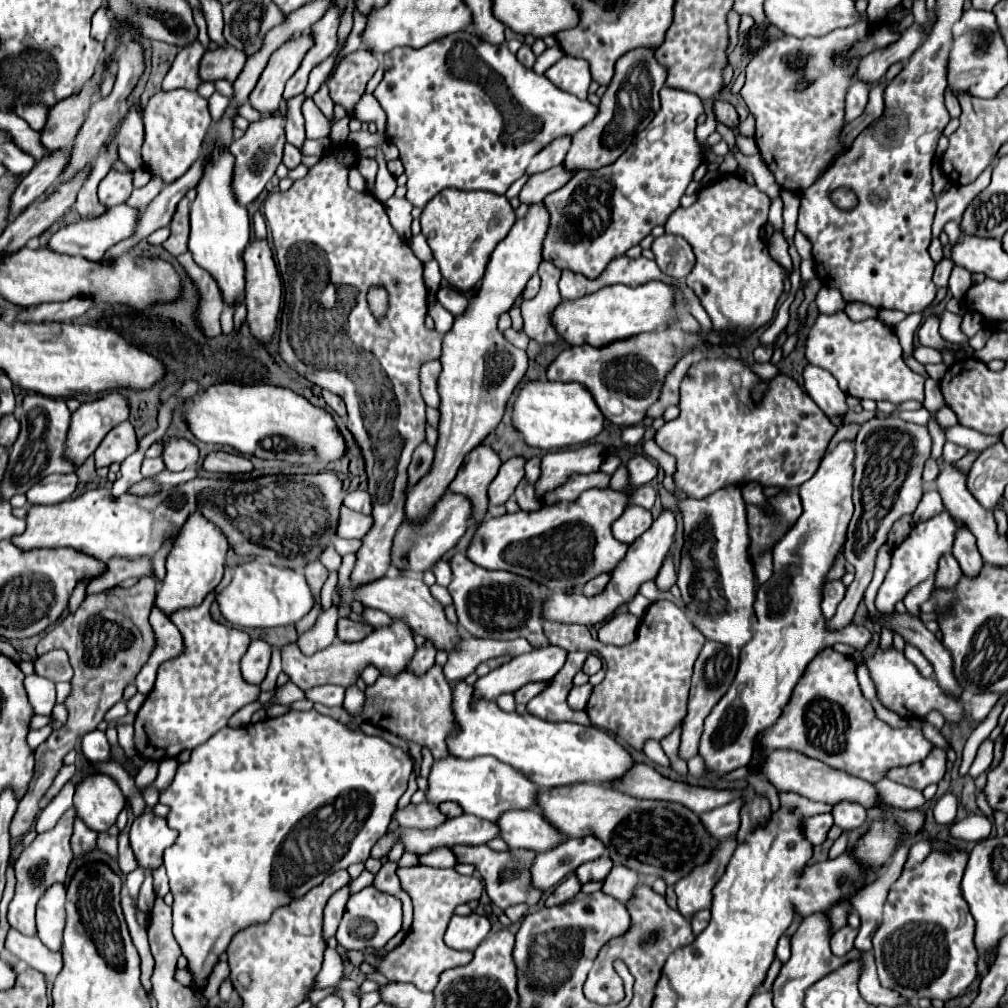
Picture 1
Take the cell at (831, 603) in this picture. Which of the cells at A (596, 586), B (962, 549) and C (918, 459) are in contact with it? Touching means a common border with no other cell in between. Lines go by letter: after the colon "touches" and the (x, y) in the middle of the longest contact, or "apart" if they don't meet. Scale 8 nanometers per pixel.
A: apart
B: apart
C: touches (837, 605)

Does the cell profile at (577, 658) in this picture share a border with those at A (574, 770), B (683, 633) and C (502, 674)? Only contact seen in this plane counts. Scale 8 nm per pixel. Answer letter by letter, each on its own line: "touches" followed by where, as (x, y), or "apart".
A: touches (556, 721)
B: touches (588, 717)
C: touches (561, 667)

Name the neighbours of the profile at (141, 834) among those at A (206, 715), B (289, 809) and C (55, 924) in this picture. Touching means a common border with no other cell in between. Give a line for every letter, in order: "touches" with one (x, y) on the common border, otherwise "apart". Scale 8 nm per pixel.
A: apart
B: touches (173, 843)
C: apart

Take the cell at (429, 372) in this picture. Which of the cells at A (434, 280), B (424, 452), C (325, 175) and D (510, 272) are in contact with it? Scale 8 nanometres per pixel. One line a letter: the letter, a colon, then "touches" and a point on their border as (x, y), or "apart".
A: apart
B: apart
C: touches (419, 380)
D: touches (437, 383)

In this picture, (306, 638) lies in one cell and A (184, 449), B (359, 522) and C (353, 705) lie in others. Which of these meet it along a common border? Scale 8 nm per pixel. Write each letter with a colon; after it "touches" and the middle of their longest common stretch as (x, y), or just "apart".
A: apart
B: apart
C: apart

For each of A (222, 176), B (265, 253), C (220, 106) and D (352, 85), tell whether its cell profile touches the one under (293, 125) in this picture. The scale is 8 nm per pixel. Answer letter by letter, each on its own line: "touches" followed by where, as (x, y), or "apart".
A: apart
B: apart
C: apart
D: apart

